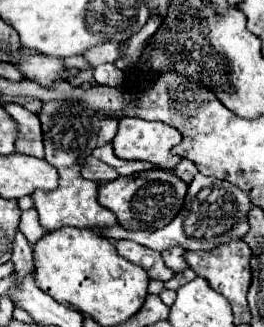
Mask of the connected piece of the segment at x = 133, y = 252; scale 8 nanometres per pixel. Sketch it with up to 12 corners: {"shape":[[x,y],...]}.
{"shape":[[131,240],[115,244],[119,256],[141,266],[151,280],[171,280],[161,254]]}

